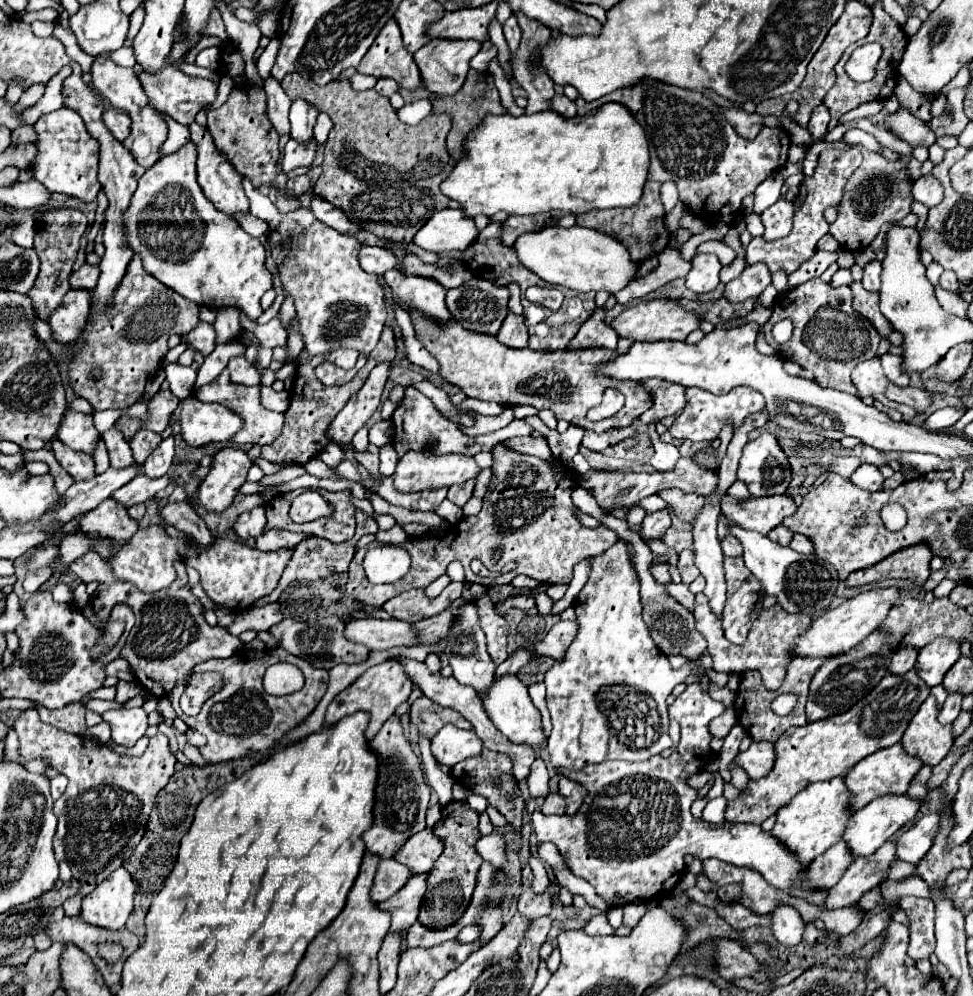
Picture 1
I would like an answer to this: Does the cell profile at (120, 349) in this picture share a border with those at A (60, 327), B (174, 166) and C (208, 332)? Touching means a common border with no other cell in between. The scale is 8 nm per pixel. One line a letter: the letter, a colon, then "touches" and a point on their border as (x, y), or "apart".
A: touches (82, 328)
B: touches (164, 284)
C: touches (193, 327)

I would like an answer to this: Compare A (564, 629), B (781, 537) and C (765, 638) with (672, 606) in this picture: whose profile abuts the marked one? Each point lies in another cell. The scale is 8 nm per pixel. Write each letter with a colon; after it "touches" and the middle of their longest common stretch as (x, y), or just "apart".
A: apart
B: apart
C: touches (700, 632)

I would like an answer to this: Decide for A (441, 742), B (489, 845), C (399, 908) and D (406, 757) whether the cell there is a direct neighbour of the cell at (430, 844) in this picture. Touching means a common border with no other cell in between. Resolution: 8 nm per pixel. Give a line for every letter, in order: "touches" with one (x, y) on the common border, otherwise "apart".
A: apart
B: apart
C: touches (420, 873)
D: touches (407, 840)

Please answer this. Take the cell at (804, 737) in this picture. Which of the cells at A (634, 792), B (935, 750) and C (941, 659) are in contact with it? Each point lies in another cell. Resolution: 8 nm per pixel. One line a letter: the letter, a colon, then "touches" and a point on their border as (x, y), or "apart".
A: touches (743, 823)
B: touches (912, 718)
C: touches (921, 678)

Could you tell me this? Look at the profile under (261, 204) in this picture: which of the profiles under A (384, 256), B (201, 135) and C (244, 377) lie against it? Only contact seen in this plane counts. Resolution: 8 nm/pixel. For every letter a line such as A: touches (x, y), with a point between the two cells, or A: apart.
A: touches (360, 265)
B: touches (245, 195)
C: apart

